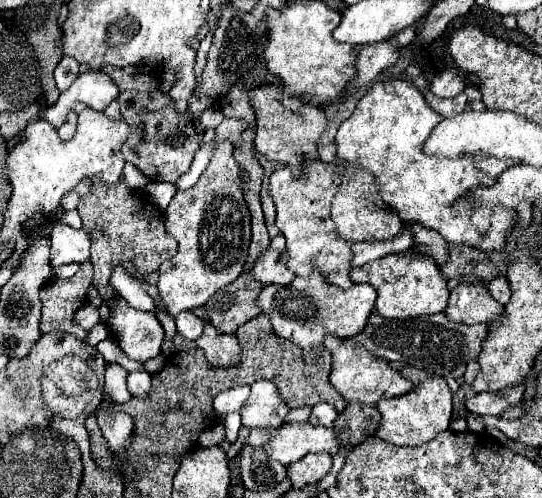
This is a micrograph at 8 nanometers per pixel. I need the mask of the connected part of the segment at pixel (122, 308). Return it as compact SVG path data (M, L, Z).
M120 298L118 304L110 310L108 326L118 332L120 348L130 360L146 362L160 354L164 328L154 312L136 310Z

